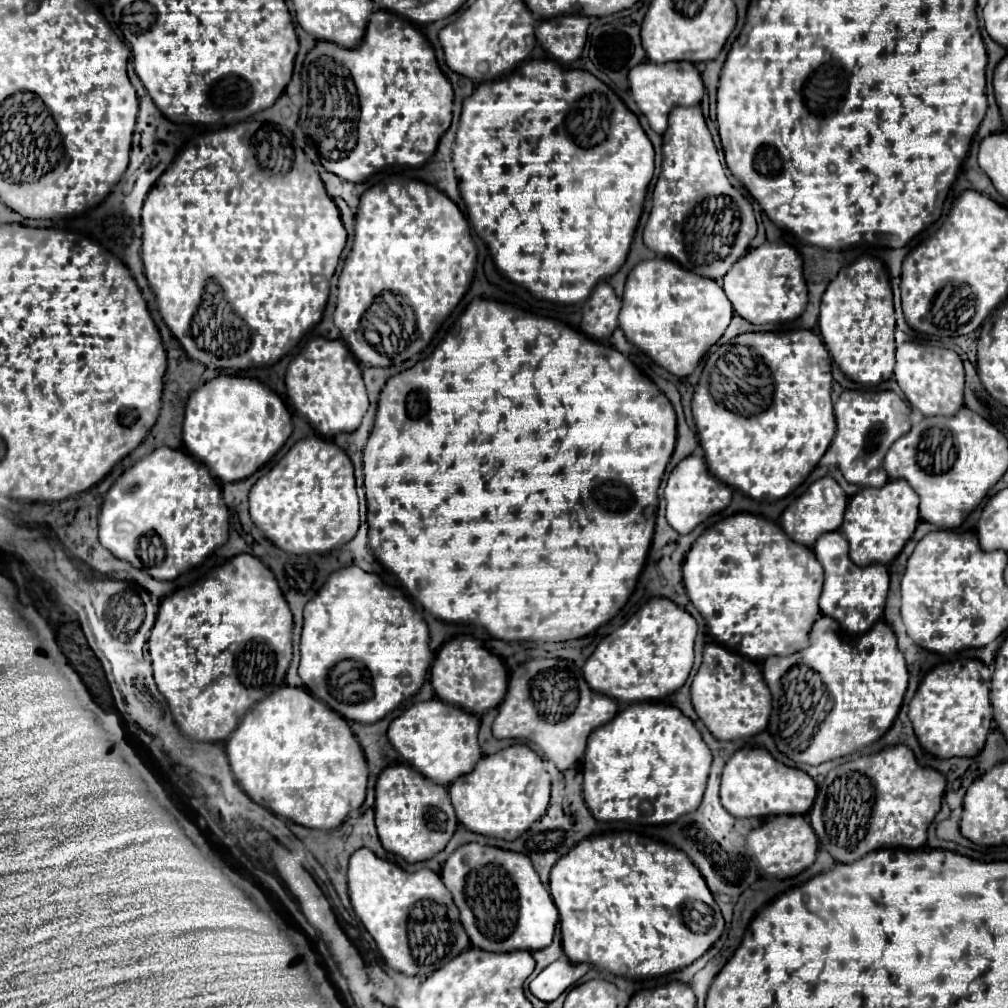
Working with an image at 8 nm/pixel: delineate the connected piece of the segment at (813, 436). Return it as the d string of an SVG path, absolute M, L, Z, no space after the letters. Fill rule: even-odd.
M794 330L788 333L744 333L710 354L692 398L692 414L694 414L700 446L704 448L710 474L714 474L724 484L742 490L754 500L766 500L766 498L780 500L788 496L792 490L796 490L816 468L818 460L824 456L836 432L834 410L830 400L830 392L832 392L830 364L832 360L828 356L826 346L822 344L820 336L816 336L810 330ZM729 345L730 348L744 348L744 374L736 386L730 386L730 390L718 390L716 386L712 386L710 388L714 396L712 398L709 392L709 376L715 369L717 360L729 351Z

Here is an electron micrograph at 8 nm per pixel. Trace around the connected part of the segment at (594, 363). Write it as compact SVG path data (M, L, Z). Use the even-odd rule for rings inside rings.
M474 298L459 324L458 336L448 340L456 342L456 348L443 350L443 342L440 343L430 358L392 376L380 394L376 424L364 448L364 477L362 469L354 472L356 490L366 488L368 544L374 556L400 578L408 594L438 620L478 622L492 638L504 642L564 642L588 636L612 620L628 602L644 568L652 542L652 532L646 532L646 512L658 504L658 486L674 452L674 408L658 386L642 376L626 356L610 348L610 344L594 342L562 322L530 316L504 302Z

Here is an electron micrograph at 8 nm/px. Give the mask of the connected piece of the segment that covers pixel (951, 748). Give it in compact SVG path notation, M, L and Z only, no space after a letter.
M968 660L966 664L942 664L930 670L910 700L908 710L908 718L920 746L938 758L976 756L984 748L986 734L992 724L988 686L990 670L980 660Z

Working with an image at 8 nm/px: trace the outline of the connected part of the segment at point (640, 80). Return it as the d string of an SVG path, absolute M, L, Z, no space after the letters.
M642 62L634 66L634 70L630 70L628 82L634 102L638 104L640 112L648 118L648 124L656 134L664 134L672 106L696 106L704 96L700 72L692 62L668 62L668 64Z

